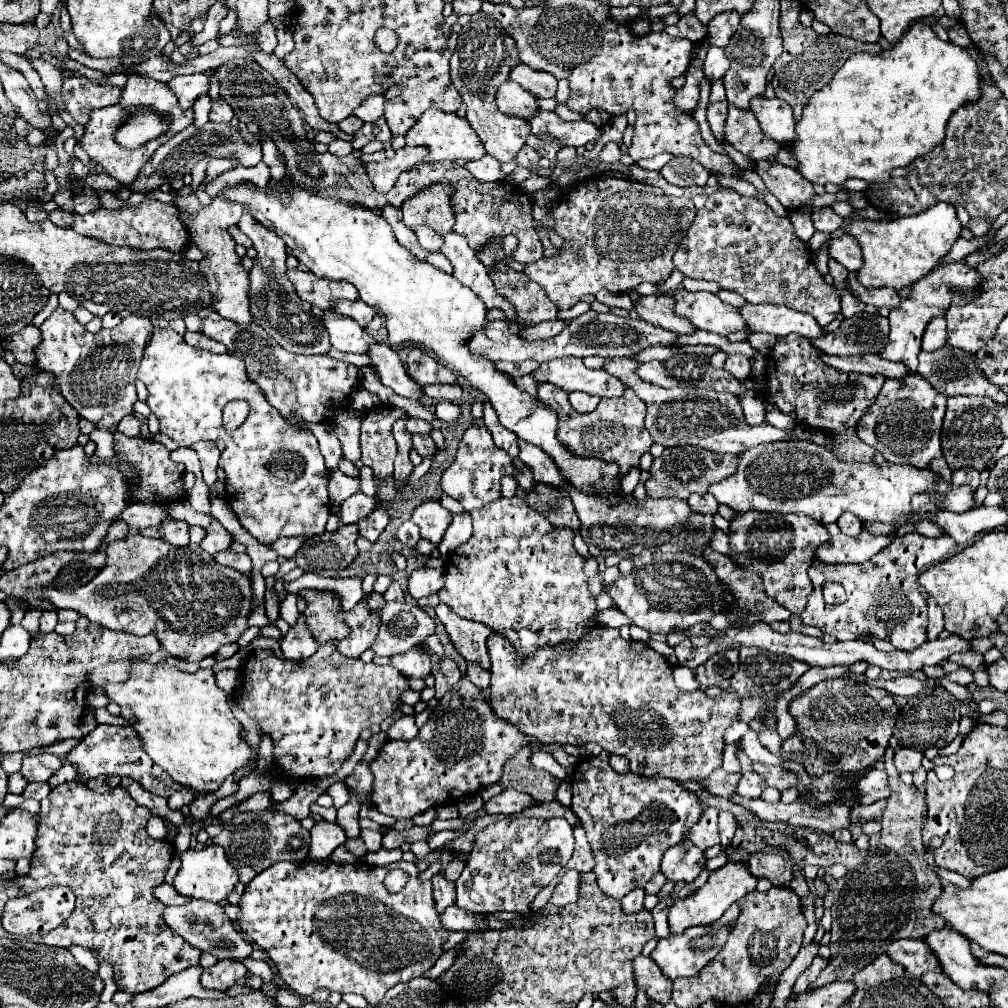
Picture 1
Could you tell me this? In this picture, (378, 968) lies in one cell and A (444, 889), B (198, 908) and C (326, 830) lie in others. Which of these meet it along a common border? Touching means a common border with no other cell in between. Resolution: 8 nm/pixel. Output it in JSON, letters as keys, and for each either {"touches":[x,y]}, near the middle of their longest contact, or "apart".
{"A":{"touches":[433,899]},"B":{"touches":[244,936]},"C":{"touches":[318,860]}}

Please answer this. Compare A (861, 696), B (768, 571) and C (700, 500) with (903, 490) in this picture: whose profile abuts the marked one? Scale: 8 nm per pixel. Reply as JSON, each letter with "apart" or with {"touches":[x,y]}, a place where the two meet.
{"A":"apart","B":{"touches":[784,513]},"C":{"touches":[714,497]}}

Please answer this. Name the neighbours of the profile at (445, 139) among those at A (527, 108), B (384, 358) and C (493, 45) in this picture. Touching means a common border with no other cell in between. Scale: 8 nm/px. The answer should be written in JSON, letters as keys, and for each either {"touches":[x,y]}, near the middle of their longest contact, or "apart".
{"A":"apart","B":"apart","C":{"touches":[478,133]}}

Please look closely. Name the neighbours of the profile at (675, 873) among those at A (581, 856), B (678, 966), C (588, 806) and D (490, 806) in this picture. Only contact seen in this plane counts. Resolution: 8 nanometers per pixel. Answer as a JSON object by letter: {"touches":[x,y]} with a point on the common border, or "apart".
{"A":"apart","B":"apart","C":{"touches":[667,849]},"D":"apart"}

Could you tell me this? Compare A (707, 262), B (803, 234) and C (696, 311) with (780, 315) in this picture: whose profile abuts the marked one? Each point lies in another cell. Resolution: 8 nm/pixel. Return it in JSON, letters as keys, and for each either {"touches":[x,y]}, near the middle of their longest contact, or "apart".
{"A":{"touches":[791,308]},"B":"apart","C":{"touches":[743,317]}}

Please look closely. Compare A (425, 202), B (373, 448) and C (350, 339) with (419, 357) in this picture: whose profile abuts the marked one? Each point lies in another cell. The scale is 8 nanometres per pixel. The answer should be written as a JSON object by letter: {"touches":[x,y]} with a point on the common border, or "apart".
{"A":"apart","B":"apart","C":"apart"}

